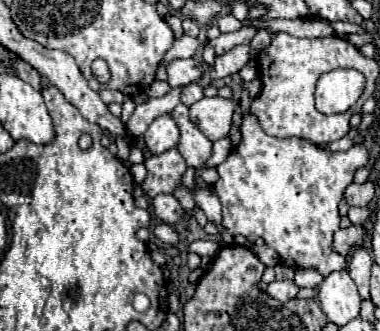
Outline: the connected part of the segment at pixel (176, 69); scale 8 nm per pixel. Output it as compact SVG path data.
M187 58L187 60L173 60L171 64L167 64L167 76L169 76L169 86L177 88L177 86L187 86L195 80L201 78L201 64L195 58Z

